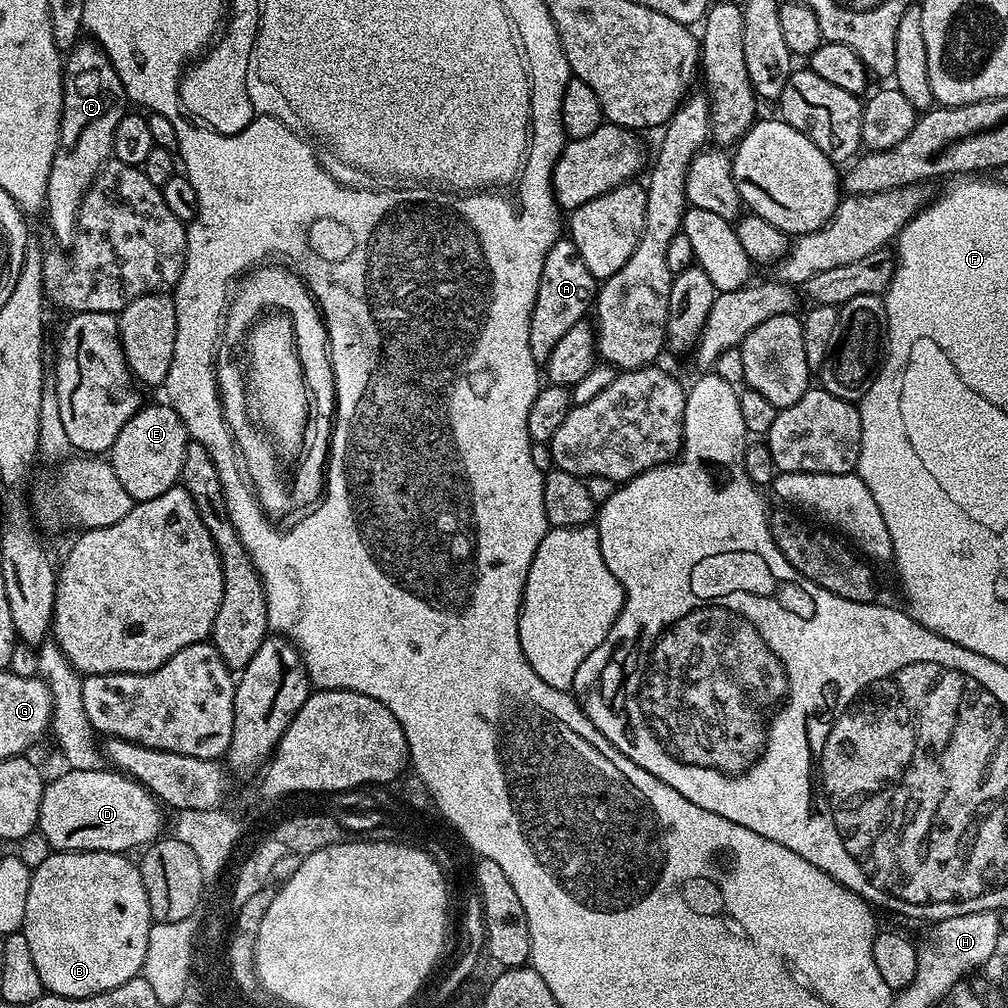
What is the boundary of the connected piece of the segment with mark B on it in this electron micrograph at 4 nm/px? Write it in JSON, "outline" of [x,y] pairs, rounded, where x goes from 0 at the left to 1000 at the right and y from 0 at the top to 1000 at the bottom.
{"outline":[[[57,845],[32,862],[26,911],[22,922],[45,981],[70,992],[96,988],[129,974],[144,963],[149,923],[153,916],[139,862],[117,845]]]}

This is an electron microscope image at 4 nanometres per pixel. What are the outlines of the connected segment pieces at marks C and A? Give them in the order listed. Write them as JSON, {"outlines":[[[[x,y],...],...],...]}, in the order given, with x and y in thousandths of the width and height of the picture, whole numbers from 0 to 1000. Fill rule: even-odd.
{"outlines":[[[[94,42],[76,43],[66,53],[63,64],[63,105],[60,122],[60,140],[50,165],[50,181],[46,185],[46,211],[48,222],[56,238],[64,244],[75,235],[77,208],[87,186],[100,167],[112,158],[113,129],[129,107],[121,81],[107,61],[107,55]]],[[[553,236],[542,252],[542,260],[538,260],[538,276],[534,280],[534,292],[530,296],[530,308],[526,312],[526,351],[530,351],[532,358],[543,358],[550,343],[565,328],[565,323],[569,323],[569,319],[584,313],[592,289],[593,279],[589,276],[589,272],[585,272],[585,268],[581,268],[581,260],[577,260],[573,244],[569,244],[565,236]]]]}

